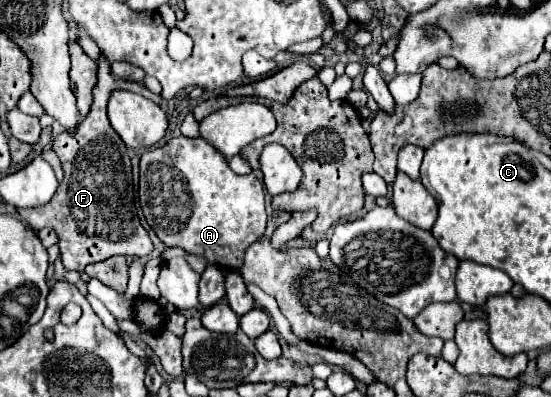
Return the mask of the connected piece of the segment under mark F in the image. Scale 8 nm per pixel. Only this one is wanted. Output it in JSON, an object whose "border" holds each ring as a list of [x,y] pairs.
{"border":[[[104,53],[98,59],[98,83],[92,91],[94,101],[90,113],[76,125],[76,131],[62,131],[54,139],[54,151],[62,163],[64,179],[52,201],[38,209],[18,209],[20,217],[36,231],[48,227],[58,235],[60,259],[70,271],[84,271],[86,265],[104,261],[112,255],[140,255],[146,257],[154,251],[148,231],[140,225],[134,207],[132,167],[122,139],[112,131],[106,117],[106,103],[112,89],[128,89],[140,93],[156,103],[160,95],[150,93],[142,83],[116,79],[110,71],[110,63]]]}

